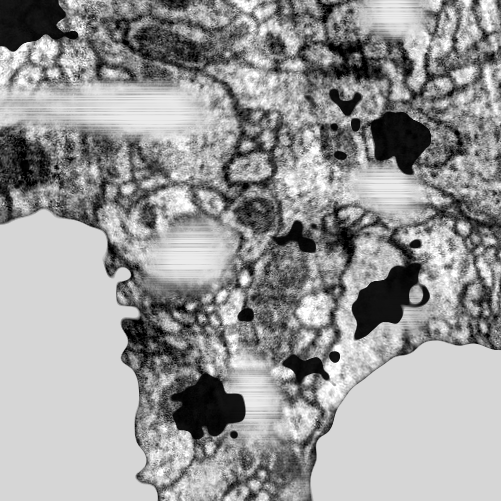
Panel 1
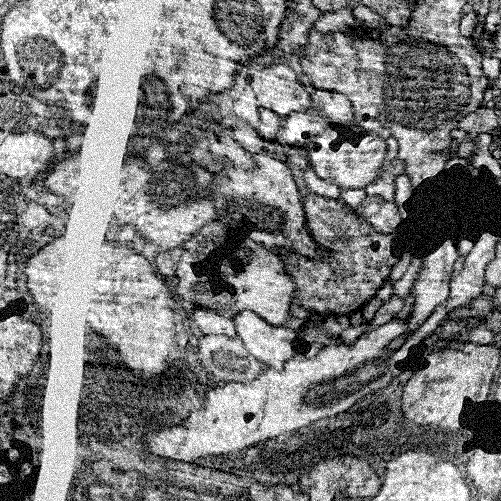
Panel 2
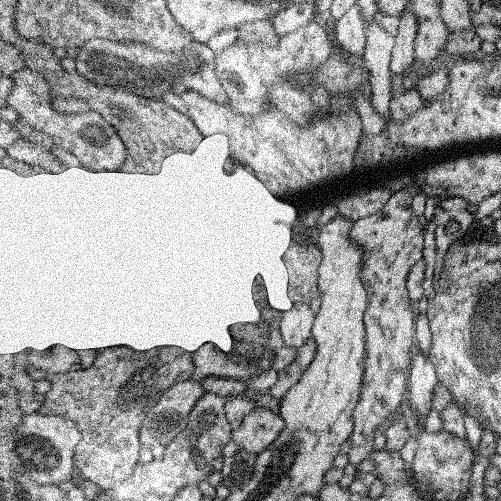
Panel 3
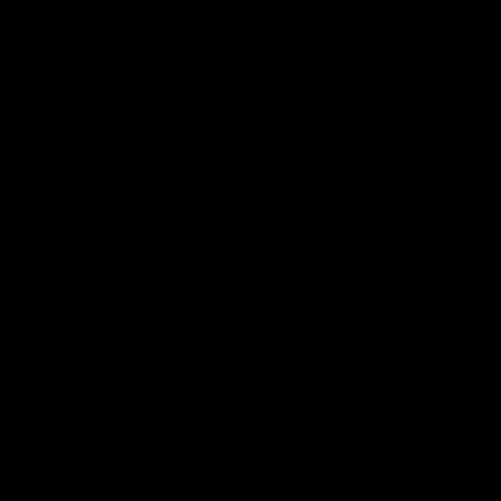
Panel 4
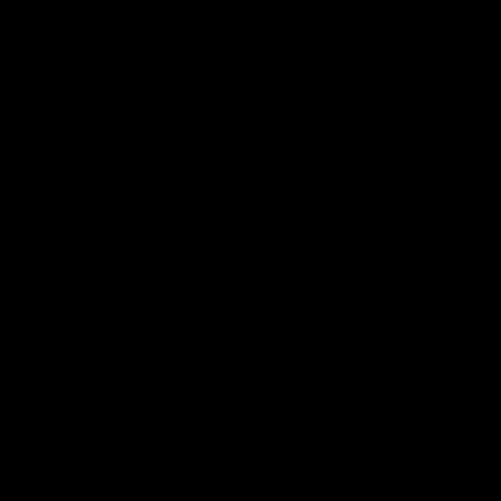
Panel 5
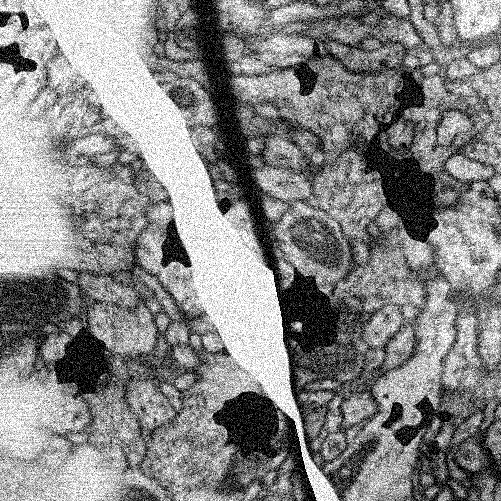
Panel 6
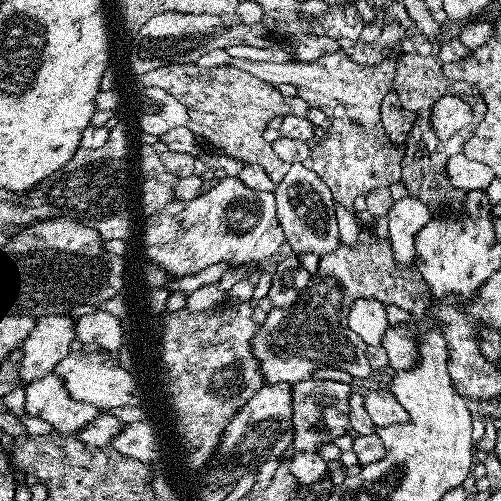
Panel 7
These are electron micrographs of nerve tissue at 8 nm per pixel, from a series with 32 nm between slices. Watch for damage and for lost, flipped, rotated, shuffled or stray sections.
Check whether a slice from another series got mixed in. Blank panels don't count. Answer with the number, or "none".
2

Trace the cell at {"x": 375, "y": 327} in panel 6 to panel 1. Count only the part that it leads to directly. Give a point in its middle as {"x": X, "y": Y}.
{"x": 314, "y": 310}

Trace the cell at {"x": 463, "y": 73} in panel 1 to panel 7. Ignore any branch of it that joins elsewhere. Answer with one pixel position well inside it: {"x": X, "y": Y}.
{"x": 474, "y": 35}

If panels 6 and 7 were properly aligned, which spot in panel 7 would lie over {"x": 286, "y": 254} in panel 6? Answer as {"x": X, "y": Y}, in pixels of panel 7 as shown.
{"x": 279, "y": 213}

